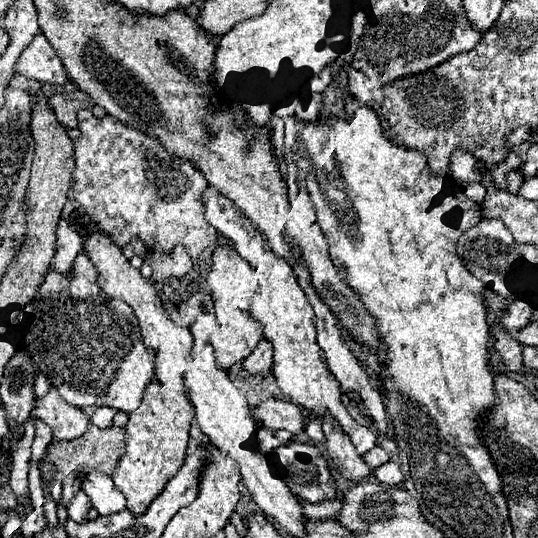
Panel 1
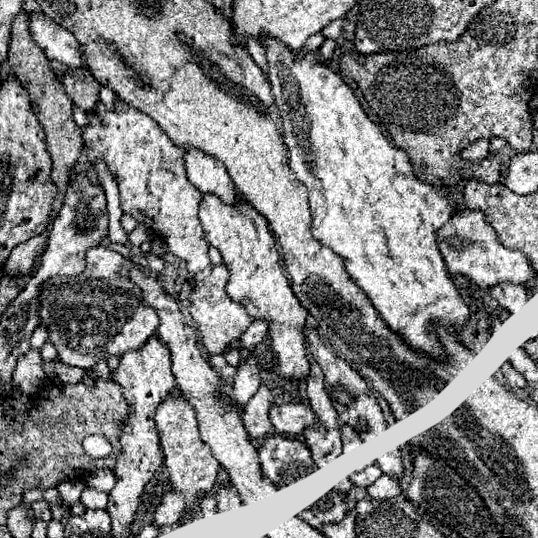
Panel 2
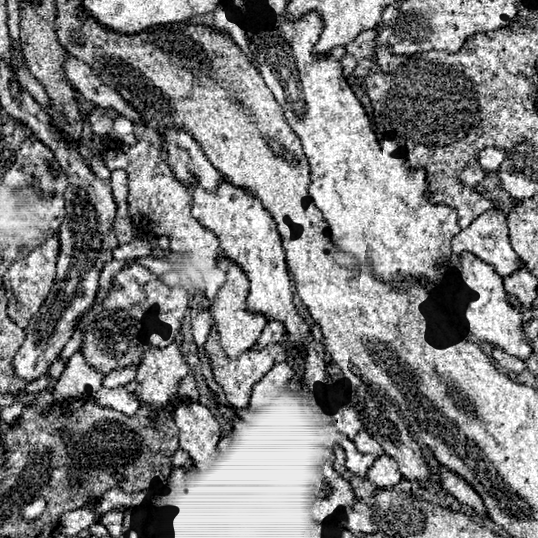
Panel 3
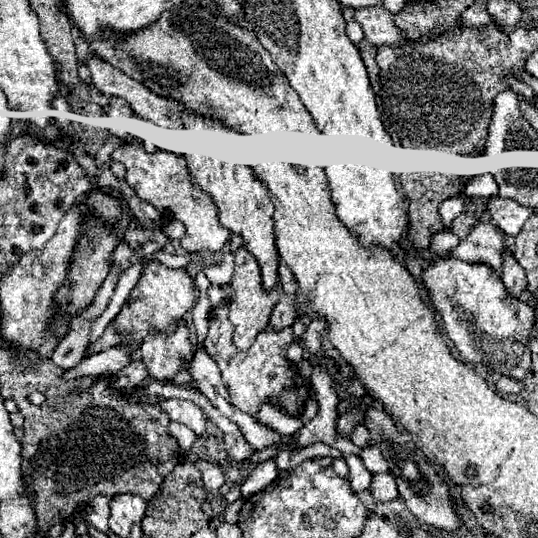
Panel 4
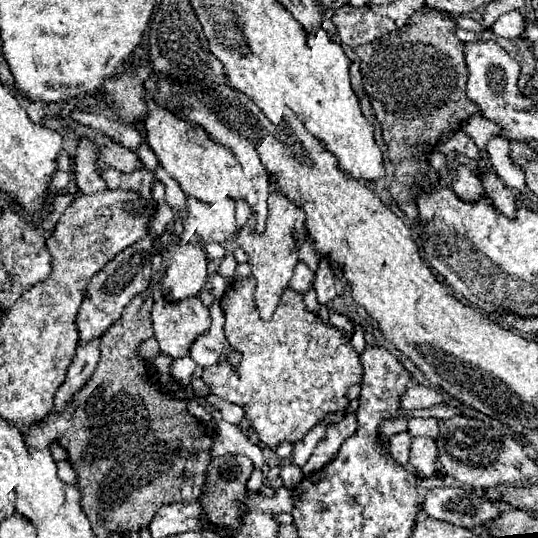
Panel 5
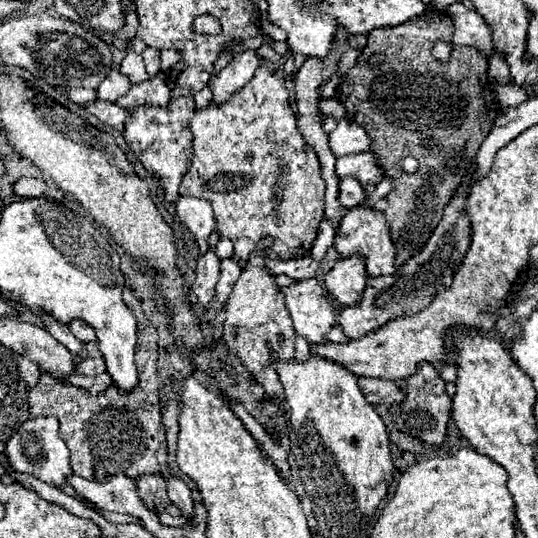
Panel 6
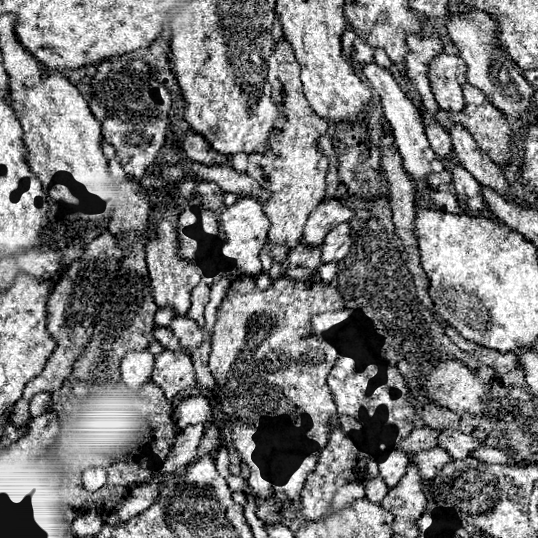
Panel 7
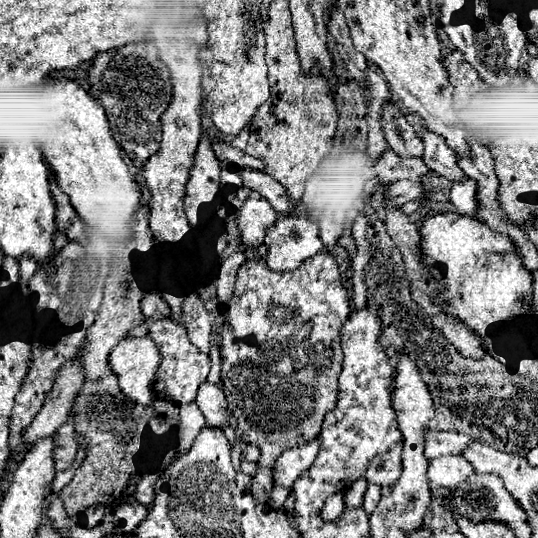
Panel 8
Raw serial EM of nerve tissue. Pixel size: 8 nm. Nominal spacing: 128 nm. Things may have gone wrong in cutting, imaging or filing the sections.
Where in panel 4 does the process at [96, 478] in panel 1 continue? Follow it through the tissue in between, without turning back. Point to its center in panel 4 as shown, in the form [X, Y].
[126, 510]

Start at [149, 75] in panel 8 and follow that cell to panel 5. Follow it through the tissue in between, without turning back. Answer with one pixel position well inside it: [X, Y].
[88, 173]

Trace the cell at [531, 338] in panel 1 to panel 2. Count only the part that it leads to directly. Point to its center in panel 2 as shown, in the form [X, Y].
[536, 349]

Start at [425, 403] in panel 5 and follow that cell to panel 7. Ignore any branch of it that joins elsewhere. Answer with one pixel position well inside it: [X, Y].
[461, 446]

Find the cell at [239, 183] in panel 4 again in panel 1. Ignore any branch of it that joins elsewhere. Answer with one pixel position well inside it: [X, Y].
[266, 284]

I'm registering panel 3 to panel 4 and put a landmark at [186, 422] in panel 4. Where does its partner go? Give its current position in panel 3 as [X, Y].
[185, 420]

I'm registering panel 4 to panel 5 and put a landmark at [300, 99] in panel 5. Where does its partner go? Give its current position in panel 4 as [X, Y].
[319, 97]

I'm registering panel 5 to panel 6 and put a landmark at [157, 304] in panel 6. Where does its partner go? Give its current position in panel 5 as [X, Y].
[379, 217]

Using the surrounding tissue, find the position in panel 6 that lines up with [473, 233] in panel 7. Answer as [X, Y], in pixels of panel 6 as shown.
[75, 310]

